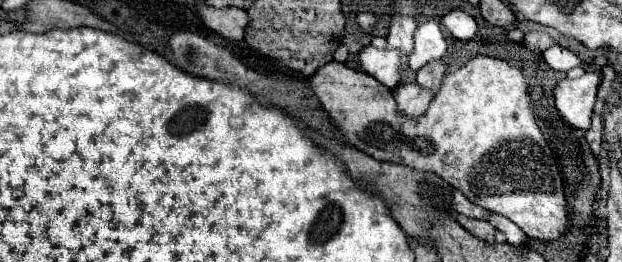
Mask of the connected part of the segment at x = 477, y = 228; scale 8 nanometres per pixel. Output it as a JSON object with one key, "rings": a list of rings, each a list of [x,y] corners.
{"rings":[[[456,216],[456,220],[458,220],[458,224],[460,226],[464,226],[470,234],[474,234],[476,238],[480,238],[480,240],[494,240],[494,242],[506,242],[506,236],[504,236],[504,232],[500,232],[500,230],[496,230],[490,222],[486,222],[486,220],[474,220],[474,218],[466,218],[466,216]]]}

